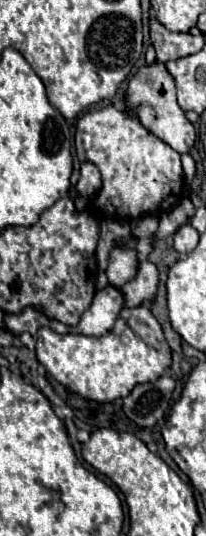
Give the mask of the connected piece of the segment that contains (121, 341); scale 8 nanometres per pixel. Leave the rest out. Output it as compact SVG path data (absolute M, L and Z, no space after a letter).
M149 305L123 307L115 329L103 337L87 337L79 333L59 335L49 327L41 327L37 333L35 351L39 363L61 385L99 403L125 397L139 383L157 381L171 365L171 349Z

